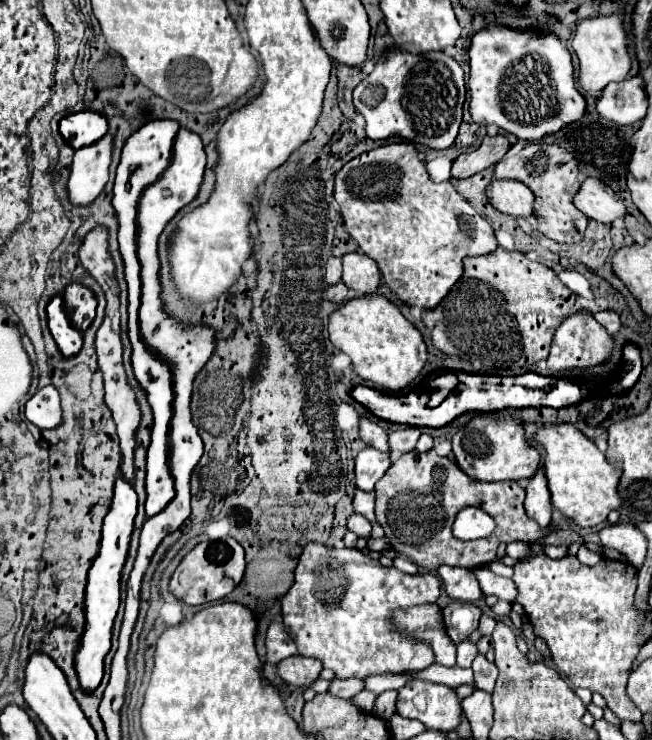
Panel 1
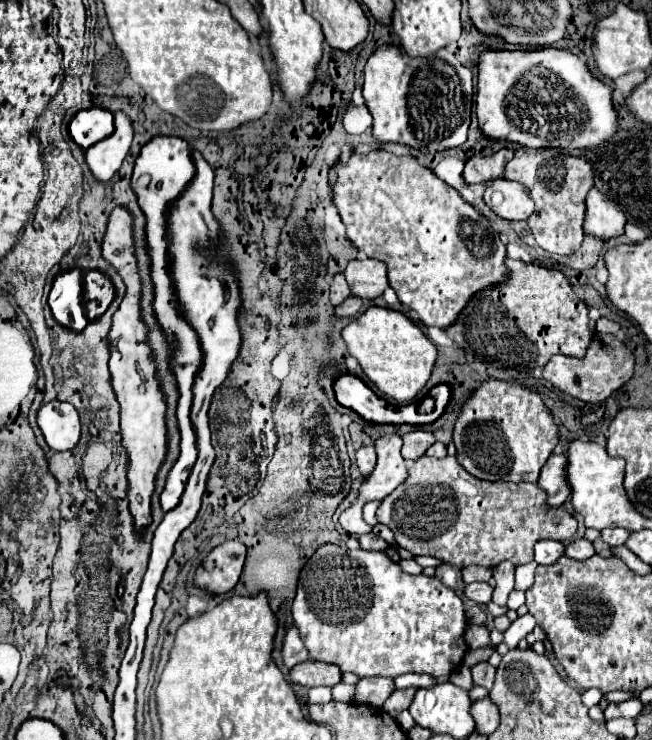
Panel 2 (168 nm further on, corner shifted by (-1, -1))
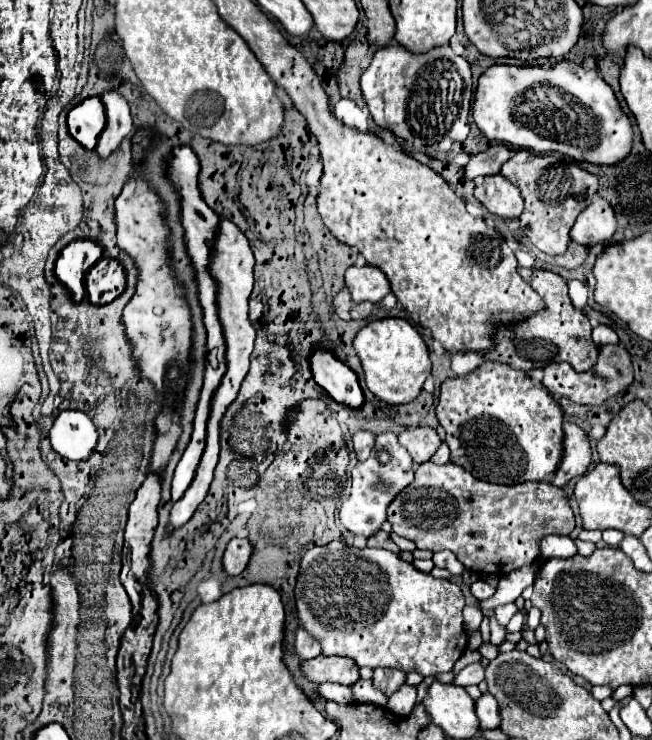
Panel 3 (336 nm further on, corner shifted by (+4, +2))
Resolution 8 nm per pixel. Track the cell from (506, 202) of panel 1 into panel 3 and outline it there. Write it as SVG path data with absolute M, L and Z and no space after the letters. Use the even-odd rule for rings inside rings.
M501 174L485 176L475 188L475 198L495 216L517 218L523 212L523 198L519 190Z

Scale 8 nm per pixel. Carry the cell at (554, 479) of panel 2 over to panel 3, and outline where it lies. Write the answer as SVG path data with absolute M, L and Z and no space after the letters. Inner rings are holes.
M563 424L563 430L563 462L559 462L559 468L551 478L551 484L559 488L563 488L571 478L581 476L591 462L591 448L585 432L575 424Z

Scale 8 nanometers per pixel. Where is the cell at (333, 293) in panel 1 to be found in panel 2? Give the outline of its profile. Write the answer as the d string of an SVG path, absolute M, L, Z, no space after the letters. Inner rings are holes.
M352 295L352 297L346 299L346 303L336 307L336 315L340 315L340 317L356 317L360 313L360 307L362 307L362 299Z

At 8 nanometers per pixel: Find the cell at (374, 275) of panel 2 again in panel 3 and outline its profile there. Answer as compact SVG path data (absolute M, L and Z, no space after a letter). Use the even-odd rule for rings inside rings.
M351 266L347 268L345 272L345 284L351 292L351 298L353 302L363 302L363 300L369 300L369 302L381 302L389 292L391 292L391 286L389 286L389 280L385 278L385 274L375 268L375 266Z

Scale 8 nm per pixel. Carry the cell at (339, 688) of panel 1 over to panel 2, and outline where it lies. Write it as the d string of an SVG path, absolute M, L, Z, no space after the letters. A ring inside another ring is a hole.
M364 677L356 685L356 703L368 703L372 707L382 707L384 699L388 699L394 691L392 677Z

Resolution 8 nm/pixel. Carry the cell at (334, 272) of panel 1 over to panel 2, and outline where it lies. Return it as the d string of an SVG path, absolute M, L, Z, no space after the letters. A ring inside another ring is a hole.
M340 273L340 275L336 275L334 281L332 281L332 287L330 287L330 301L332 301L334 307L338 307L338 305L344 303L344 299L348 299L348 295L350 295L350 287L348 287L344 275Z

